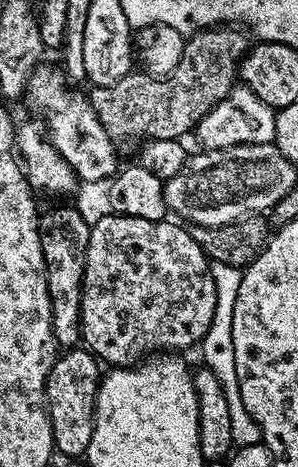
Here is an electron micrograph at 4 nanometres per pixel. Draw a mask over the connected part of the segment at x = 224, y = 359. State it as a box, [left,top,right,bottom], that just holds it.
[201,262,262,447]

